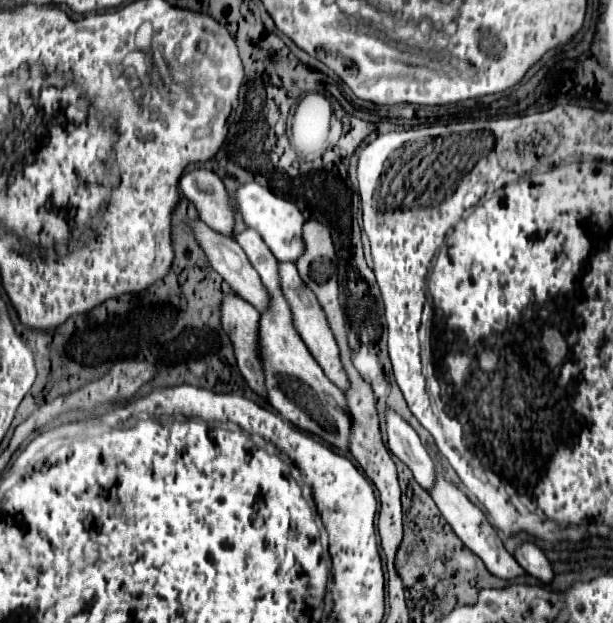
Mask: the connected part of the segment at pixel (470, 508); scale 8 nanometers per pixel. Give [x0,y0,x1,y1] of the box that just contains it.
[431,474,525,580]

